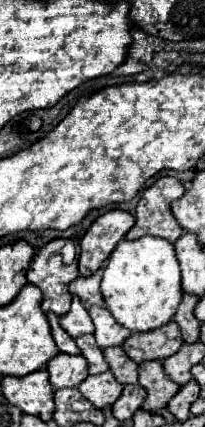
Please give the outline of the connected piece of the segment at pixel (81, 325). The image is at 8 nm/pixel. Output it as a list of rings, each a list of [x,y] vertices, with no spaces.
[[[72,297],[72,307],[66,315],[60,317],[60,325],[76,339],[78,335],[84,333],[94,333],[94,323],[86,311],[86,307],[82,305],[82,301],[78,301],[78,297]]]

